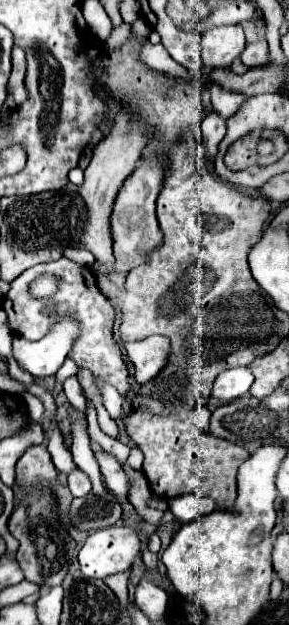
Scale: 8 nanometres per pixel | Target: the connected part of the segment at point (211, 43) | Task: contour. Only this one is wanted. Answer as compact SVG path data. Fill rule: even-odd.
M239 24L211 28L201 36L201 58L209 70L229 68L231 62L237 56L241 56L243 50L245 50L245 34Z

